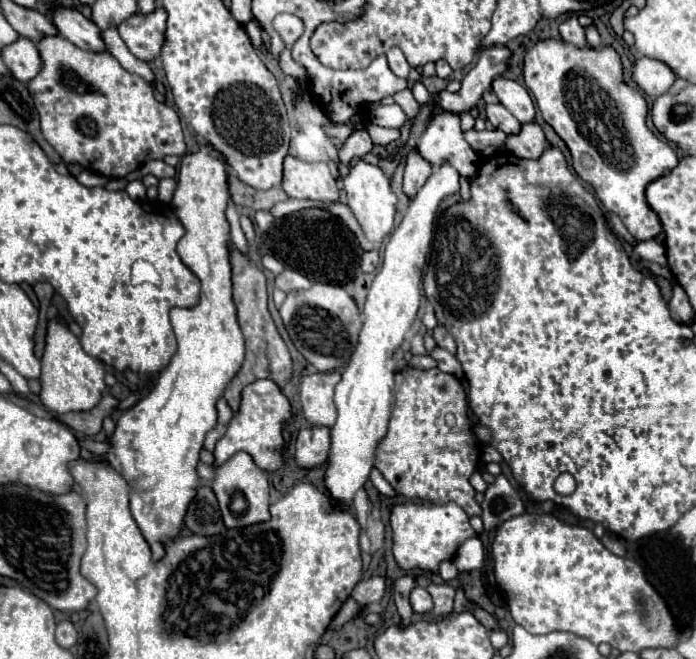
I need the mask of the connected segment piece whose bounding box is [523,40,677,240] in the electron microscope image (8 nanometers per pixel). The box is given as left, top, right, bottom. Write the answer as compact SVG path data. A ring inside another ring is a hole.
M545 40L537 42L525 54L523 76L527 88L533 92L539 104L545 122L551 124L553 130L561 136L561 140L567 144L573 158L573 168L579 174L579 178L583 178L593 186L603 206L609 212L617 214L637 240L657 238L661 232L661 222L645 200L645 188L649 182L661 178L667 170L673 170L677 166L677 154L671 150L669 144L661 142L647 128L645 124L647 104L635 88L625 84L619 54L611 46L601 46L595 50L595 48L573 48L573 44L565 44L563 40ZM583 154L589 154L593 158L595 162L593 168L585 168L581 164Z

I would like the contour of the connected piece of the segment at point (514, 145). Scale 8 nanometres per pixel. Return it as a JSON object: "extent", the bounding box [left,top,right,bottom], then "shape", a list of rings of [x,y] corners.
{"extent":[505,122,549,160],"shape":[[[537,122],[523,124],[521,132],[517,136],[509,136],[505,144],[511,154],[519,158],[531,158],[531,160],[537,160],[549,148],[545,132]]]}

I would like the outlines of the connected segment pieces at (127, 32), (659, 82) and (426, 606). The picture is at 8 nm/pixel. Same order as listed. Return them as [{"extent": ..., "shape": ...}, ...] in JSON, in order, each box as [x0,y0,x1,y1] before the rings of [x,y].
[{"extent":[117,8,165,62],"shape":[[[155,8],[155,12],[143,16],[133,14],[123,24],[117,26],[123,42],[139,60],[153,62],[161,52],[161,40],[165,32],[165,10]]]},{"extent":[631,58,675,98],"shape":[[[637,58],[631,70],[631,78],[647,96],[653,98],[665,94],[675,82],[673,70],[653,58]]]},{"extent":[411,586,433,614],"shape":[[[415,586],[411,590],[411,608],[417,612],[417,614],[427,614],[433,610],[433,598],[429,596],[429,592],[421,586]]]}]

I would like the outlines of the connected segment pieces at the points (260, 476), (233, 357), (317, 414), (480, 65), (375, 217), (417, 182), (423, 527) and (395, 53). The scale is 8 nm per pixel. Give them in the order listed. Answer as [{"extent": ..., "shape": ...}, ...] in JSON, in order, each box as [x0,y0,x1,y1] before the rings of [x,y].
[{"extent":[213,452,269,528],"shape":[[[237,452],[223,466],[215,468],[213,490],[219,500],[223,522],[227,528],[245,528],[269,520],[269,482],[267,472],[255,466],[247,452]]]},{"extent":[80,146,245,560],"shape":[[[199,146],[199,152],[183,156],[181,168],[179,168],[179,182],[173,196],[175,214],[185,224],[185,236],[177,244],[177,252],[181,260],[193,272],[197,272],[201,280],[201,300],[197,308],[173,308],[171,310],[171,326],[177,336],[179,350],[169,362],[169,366],[159,374],[153,390],[133,408],[121,414],[115,426],[113,438],[103,442],[94,442],[89,439],[80,440],[80,446],[97,455],[107,456],[109,464],[127,480],[131,488],[131,512],[133,518],[139,524],[139,530],[143,532],[145,540],[151,544],[153,558],[159,560],[165,550],[163,542],[171,540],[179,534],[183,528],[183,516],[187,512],[189,502],[197,494],[199,476],[197,476],[197,462],[199,452],[203,448],[205,434],[215,428],[217,424],[217,400],[221,398],[223,390],[227,388],[229,380],[237,374],[237,370],[243,364],[245,356],[245,342],[241,336],[241,330],[237,328],[237,316],[233,316],[233,298],[229,288],[229,224],[225,218],[225,208],[231,198],[229,186],[227,186],[227,170],[225,162],[219,152],[215,152],[209,146]]]},{"extent":[299,372,341,428],"shape":[[[317,372],[303,378],[299,398],[303,414],[311,426],[331,428],[335,424],[337,410],[333,404],[333,392],[339,380],[341,380],[339,372],[327,372],[327,374]]]},{"extent":[435,46,511,112],"shape":[[[493,46],[481,52],[477,64],[469,70],[469,74],[461,82],[461,90],[457,94],[441,92],[435,102],[435,112],[467,112],[471,106],[475,106],[483,92],[491,88],[491,82],[501,76],[509,68],[511,50],[507,46]]]},{"extent":[343,162,397,246],"shape":[[[359,162],[357,166],[351,168],[349,176],[343,182],[345,182],[343,188],[347,192],[347,206],[355,214],[365,238],[371,244],[379,246],[391,234],[393,224],[395,224],[395,202],[397,202],[397,198],[389,186],[389,178],[377,166],[371,166],[367,162]]]},{"extent":[403,148,433,198],"shape":[[[417,148],[409,150],[407,156],[407,166],[405,166],[405,178],[403,178],[403,190],[409,198],[417,194],[417,190],[425,184],[425,180],[431,176],[433,168],[431,164],[419,154]]]},{"extent":[389,504,475,572],"shape":[[[397,504],[391,506],[389,524],[393,530],[393,554],[397,564],[403,570],[425,570],[439,572],[443,560],[451,560],[457,548],[471,536],[475,530],[469,524],[469,516],[461,506],[449,504]]]},{"extent":[387,46,409,78],"shape":[[[393,46],[389,52],[387,52],[387,60],[389,60],[389,68],[399,76],[399,78],[407,78],[409,76],[409,62],[405,60],[405,54],[401,52],[401,48]]]}]

